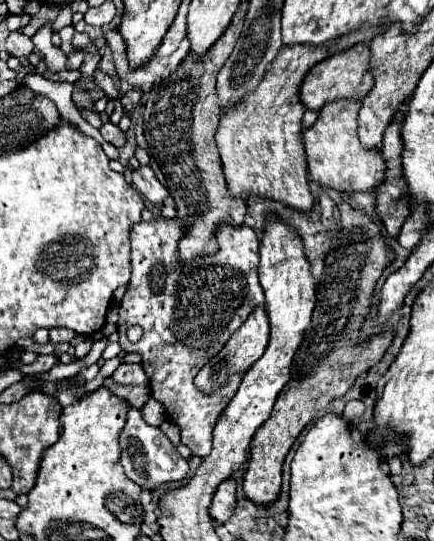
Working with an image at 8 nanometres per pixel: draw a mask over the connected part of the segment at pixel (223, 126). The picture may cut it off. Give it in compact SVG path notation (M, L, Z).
M364 25L346 37L328 41L326 45L284 45L258 87L242 97L240 103L224 109L216 131L216 145L222 155L228 189L234 197L248 199L250 195L260 195L300 211L312 209L314 199L308 189L306 153L302 143L302 115L306 107L298 101L298 85L302 85L302 77L328 55L370 41L378 33L384 33L384 29L386 25Z

